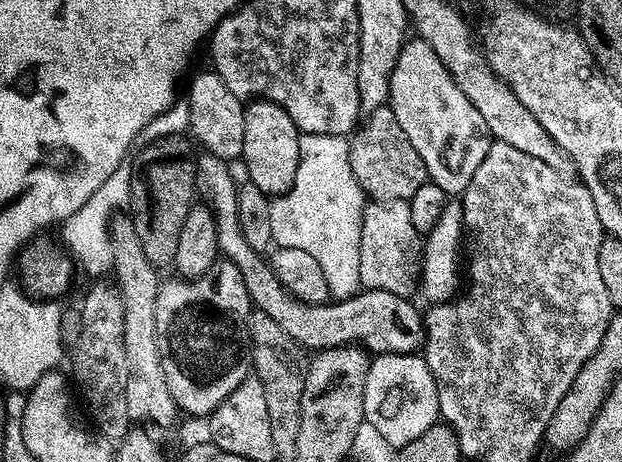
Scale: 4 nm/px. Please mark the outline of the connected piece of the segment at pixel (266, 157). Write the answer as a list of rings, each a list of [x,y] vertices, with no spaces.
[[[252,100],[244,107],[244,121],[256,127],[245,129],[242,136],[242,163],[248,169],[247,181],[258,186],[264,195],[279,196],[294,184],[300,159],[300,134],[294,120],[285,117],[280,127],[264,126],[276,118],[277,111],[263,100]]]

